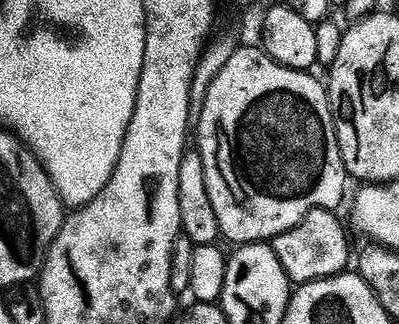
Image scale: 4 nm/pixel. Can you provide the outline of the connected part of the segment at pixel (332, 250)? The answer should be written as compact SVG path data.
M314 208L295 228L289 228L284 234L275 236L272 247L276 258L280 258L280 266L284 266L286 276L295 285L311 284L313 280L326 280L329 276L337 276L347 271L346 263L350 260L350 240L346 237L346 228L337 220L333 211Z

